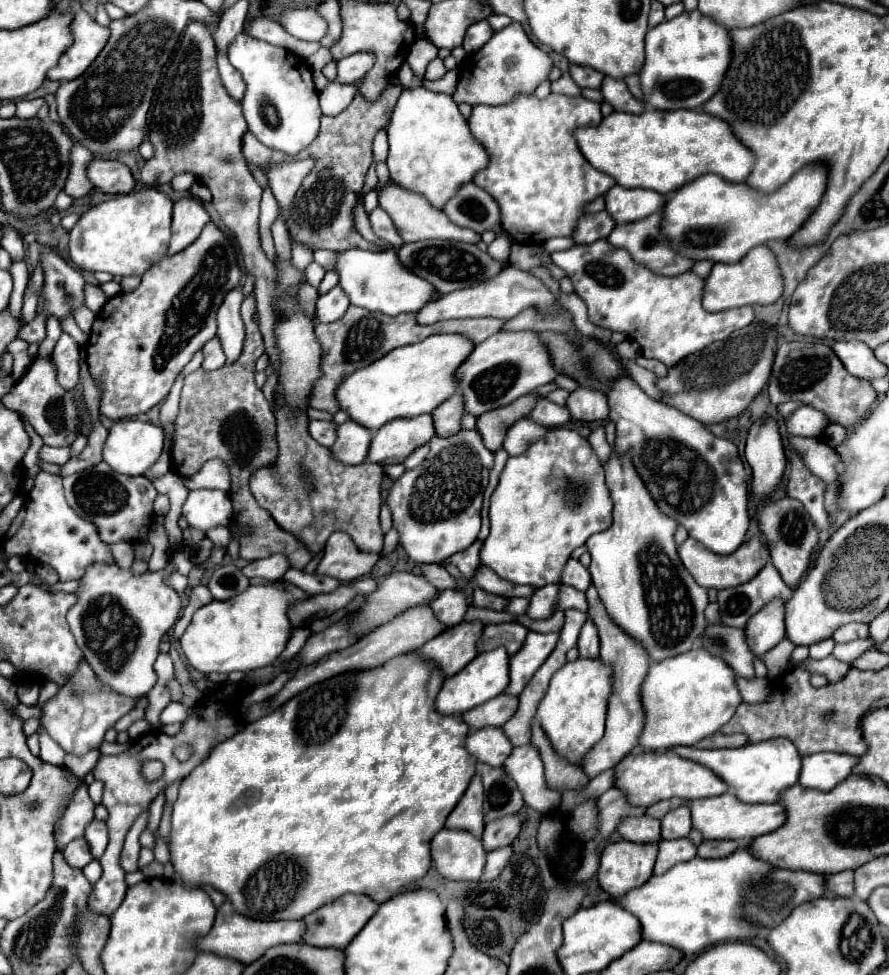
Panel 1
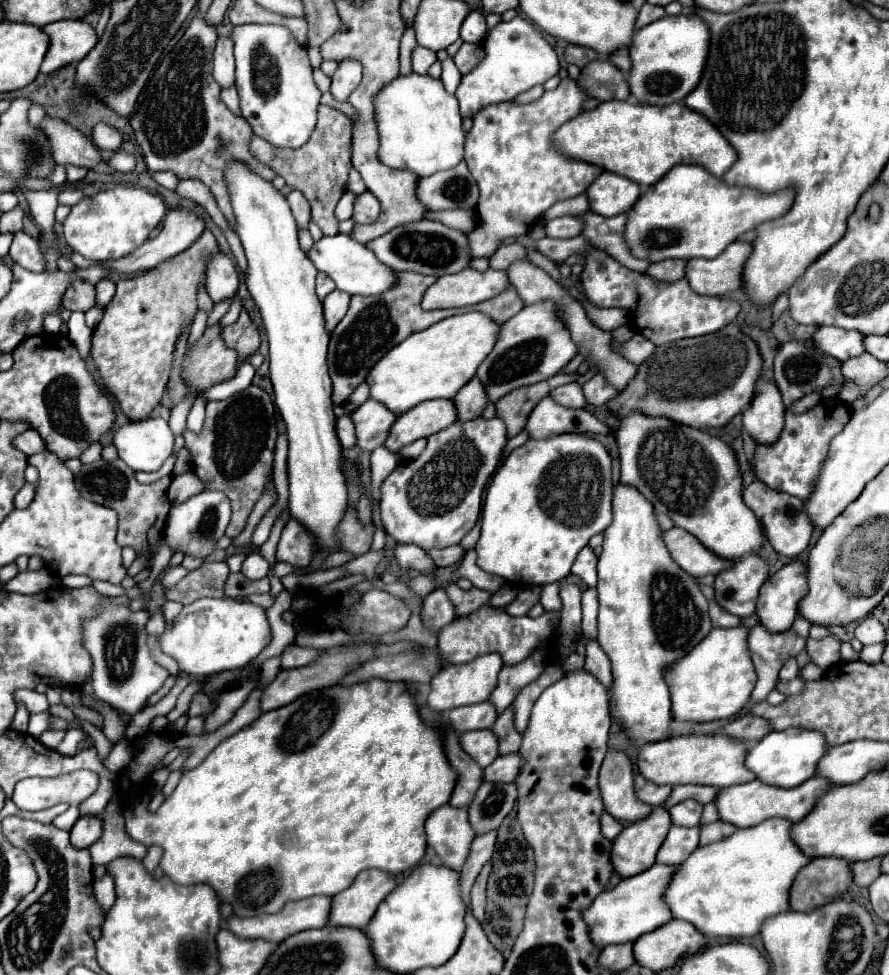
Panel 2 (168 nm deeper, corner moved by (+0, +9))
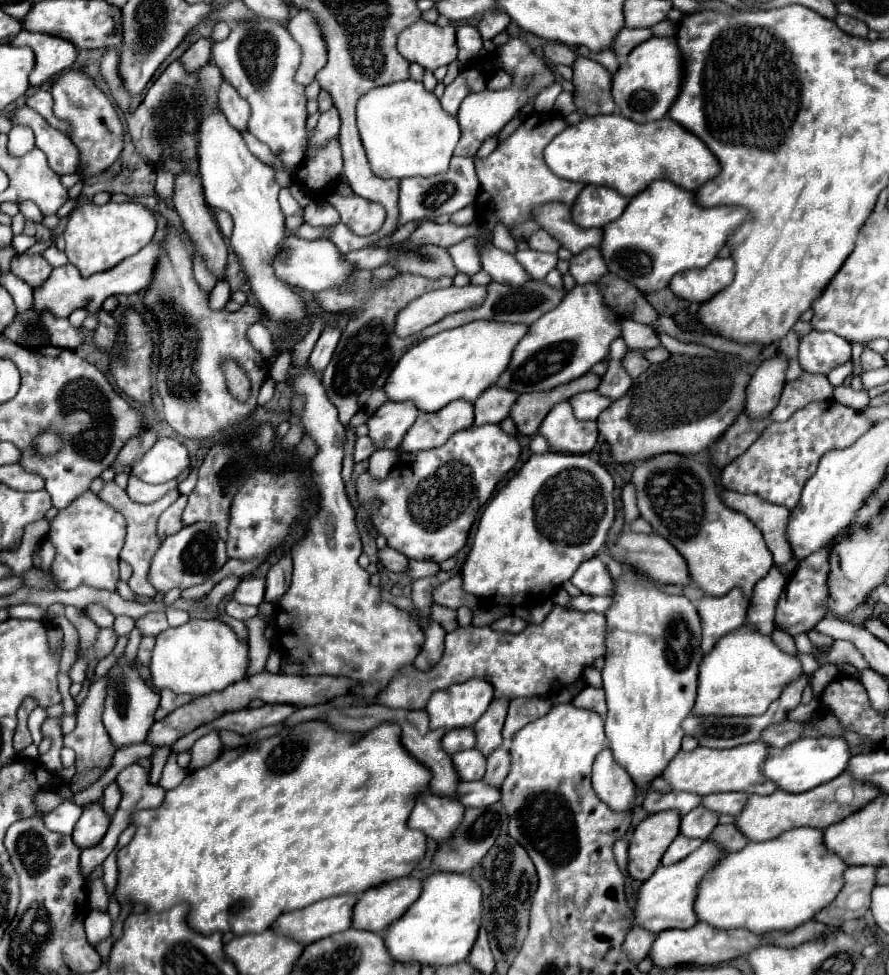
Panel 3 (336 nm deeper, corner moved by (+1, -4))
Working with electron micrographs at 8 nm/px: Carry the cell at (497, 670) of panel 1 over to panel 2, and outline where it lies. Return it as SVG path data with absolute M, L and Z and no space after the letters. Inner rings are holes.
M498 653L480 655L470 663L444 667L430 681L430 695L428 695L430 709L434 709L438 713L448 713L450 709L456 709L462 705L474 705L474 703L486 701L498 683L500 669L502 669L502 659Z

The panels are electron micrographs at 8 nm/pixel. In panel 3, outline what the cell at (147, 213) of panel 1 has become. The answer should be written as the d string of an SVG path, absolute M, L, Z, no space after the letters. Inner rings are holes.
M107 202L103 206L81 204L77 206L63 230L65 236L65 254L73 266L79 268L83 276L91 276L97 272L105 272L117 266L127 256L137 254L143 246L147 246L155 234L157 220L153 212L137 202Z

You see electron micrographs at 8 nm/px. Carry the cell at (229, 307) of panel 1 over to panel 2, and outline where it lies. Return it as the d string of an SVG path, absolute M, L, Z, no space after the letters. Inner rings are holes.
M212 253L206 259L206 289L214 303L236 295L238 273L234 263L222 253Z

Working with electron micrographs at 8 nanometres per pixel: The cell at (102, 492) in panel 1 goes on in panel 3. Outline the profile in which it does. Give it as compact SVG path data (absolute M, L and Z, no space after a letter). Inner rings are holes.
M111 480L111 482L105 482L105 484L103 484L103 488L101 488L101 492L99 492L99 498L101 498L103 502L107 502L111 508L115 508L117 512L121 512L123 518L125 518L125 522L127 522L127 536L125 536L125 544L123 544L123 548L121 548L119 558L125 560L127 564L131 564L131 568L133 568L133 576L131 576L131 580L129 580L129 588L131 588L137 596L155 596L157 590L155 590L153 584L149 582L149 568L151 568L151 560L153 560L155 552L157 552L159 546L161 546L161 538L157 536L157 520L159 520L161 512L163 512L165 508L169 508L169 506L179 498L179 492L177 492L177 490L169 490L169 492L167 492L163 498L159 498L157 502L151 502L151 504L137 504L137 502L133 502L133 500L127 496L127 492L125 492L121 486L117 486L115 480Z

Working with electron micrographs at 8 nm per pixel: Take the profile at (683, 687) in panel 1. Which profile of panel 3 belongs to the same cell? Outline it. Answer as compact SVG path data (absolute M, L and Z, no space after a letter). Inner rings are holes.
M747 624L733 634L725 634L713 650L701 660L697 680L697 700L693 716L761 716L769 702L777 698L785 684L803 672L799 660L781 652L769 636L763 636Z

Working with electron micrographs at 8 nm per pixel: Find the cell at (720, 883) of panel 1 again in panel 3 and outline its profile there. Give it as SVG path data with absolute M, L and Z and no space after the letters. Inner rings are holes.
M795 828L765 842L749 842L743 850L725 854L699 882L695 896L697 922L719 930L745 928L751 934L793 932L825 908L841 890L841 870L847 866L823 848L823 830Z

